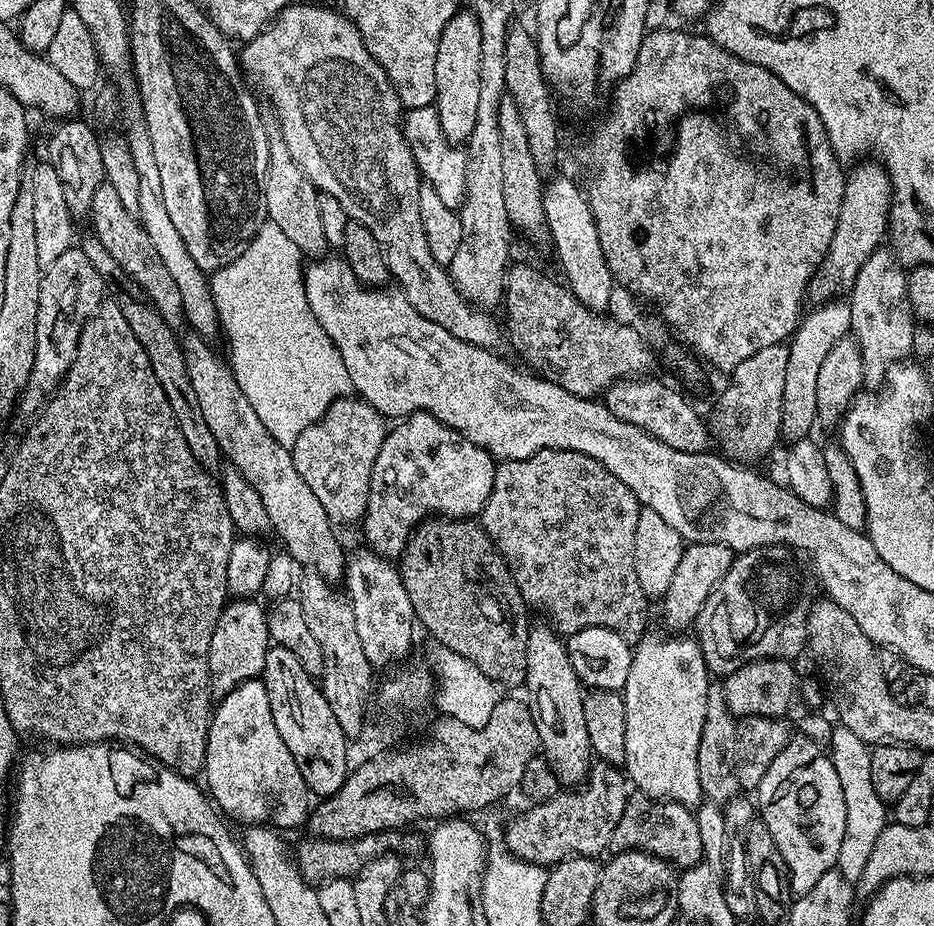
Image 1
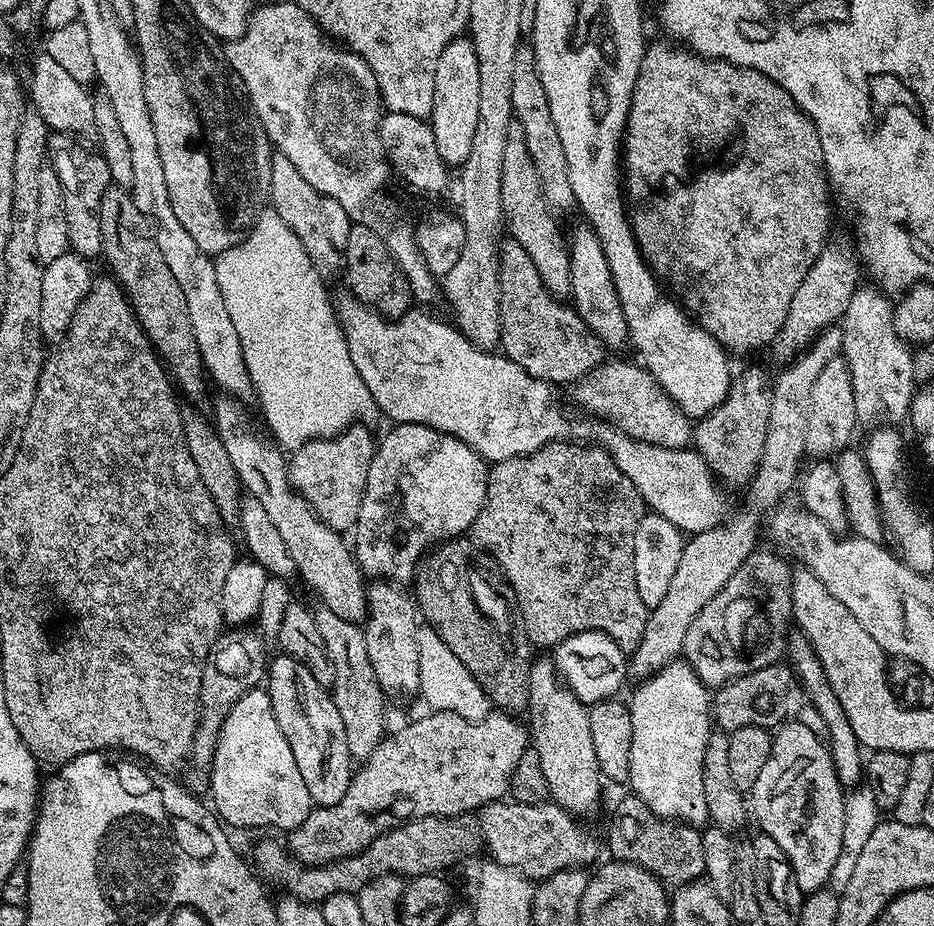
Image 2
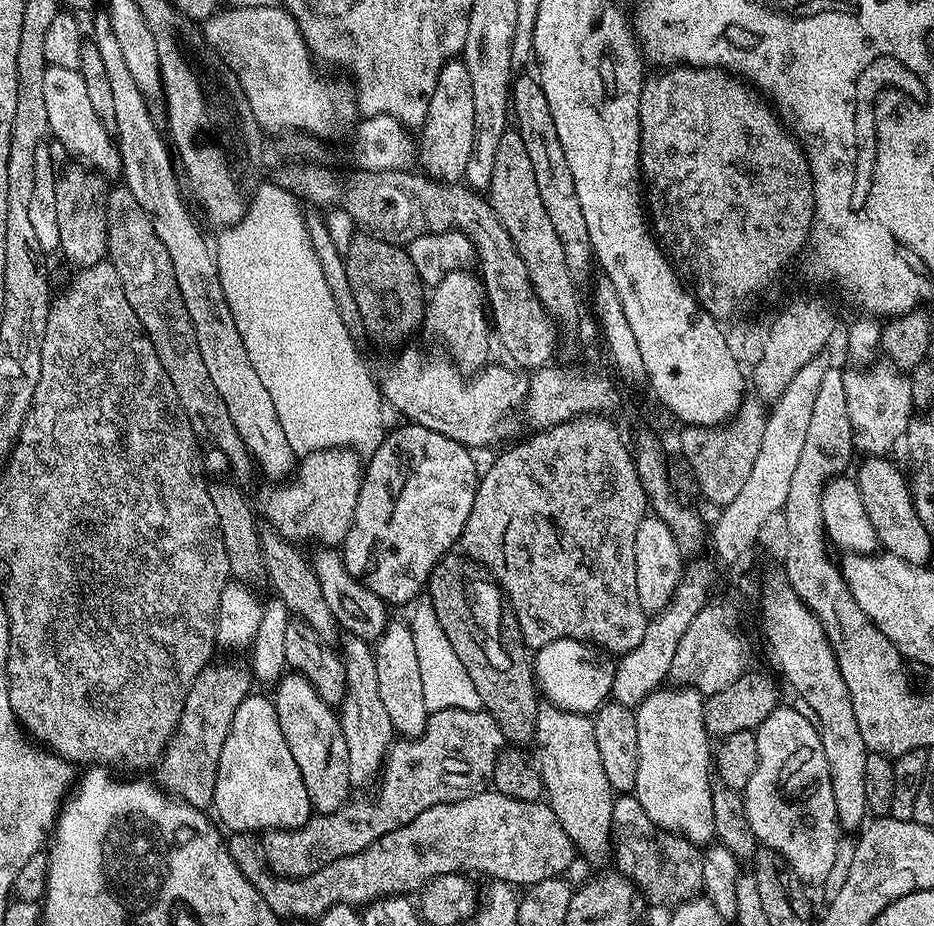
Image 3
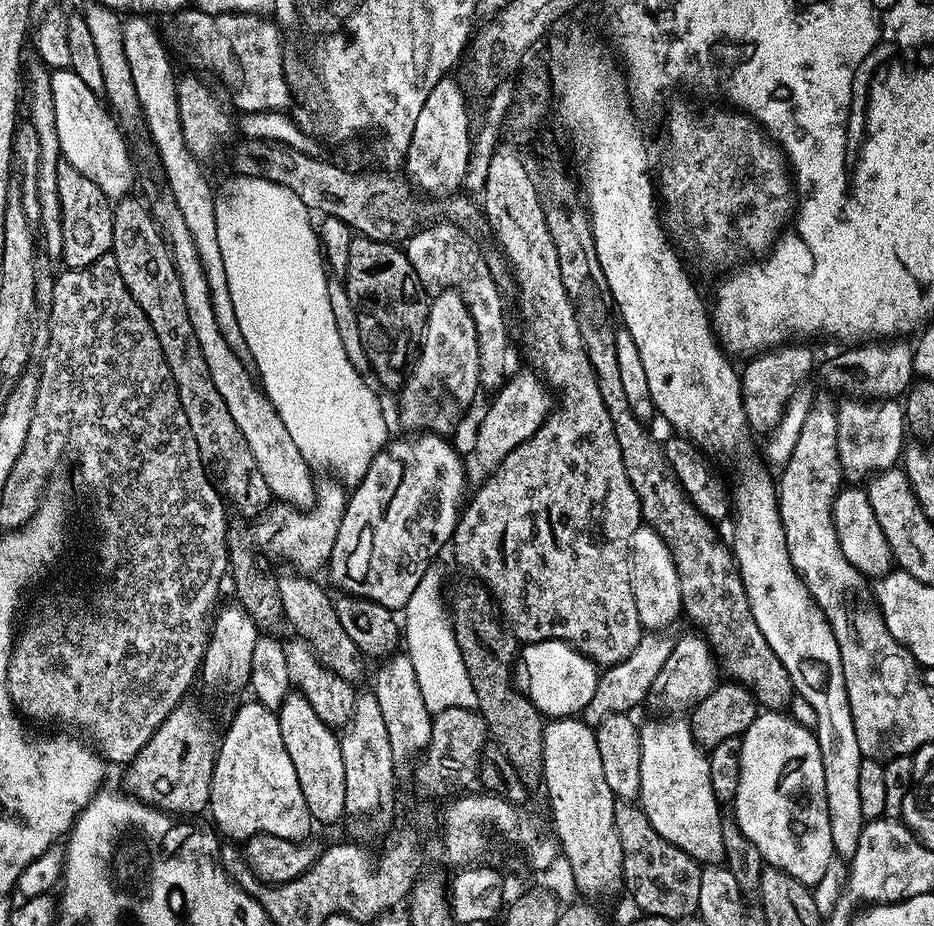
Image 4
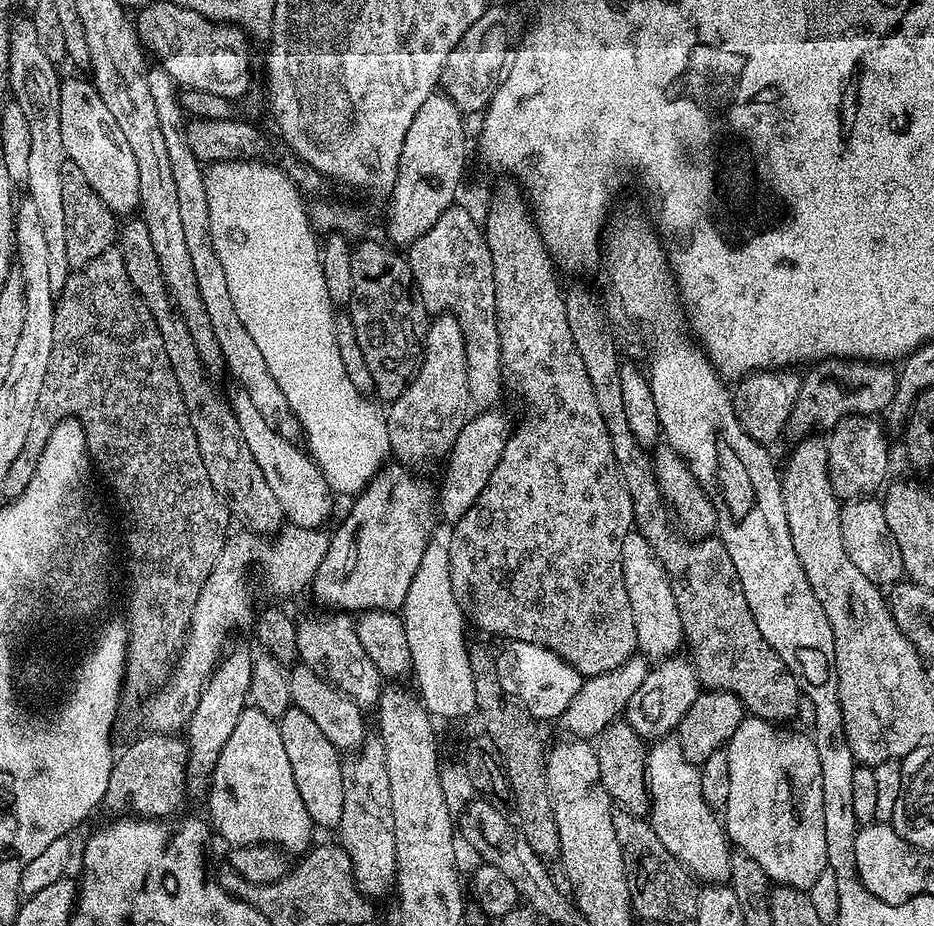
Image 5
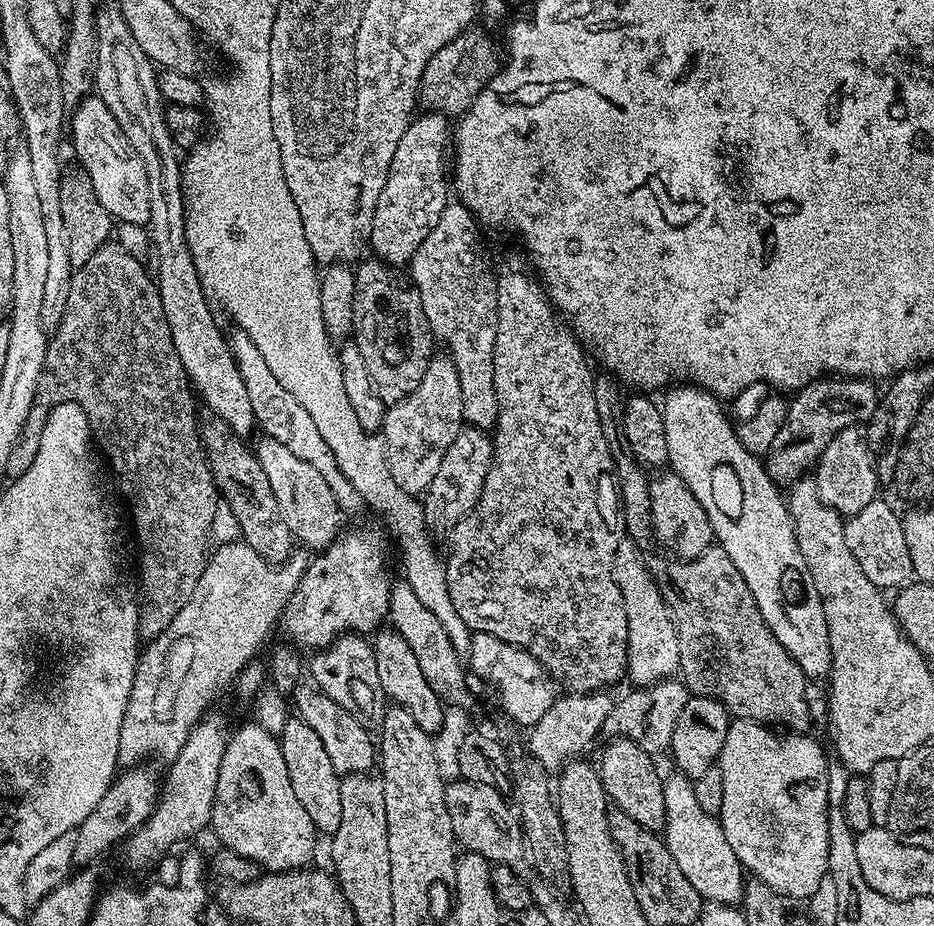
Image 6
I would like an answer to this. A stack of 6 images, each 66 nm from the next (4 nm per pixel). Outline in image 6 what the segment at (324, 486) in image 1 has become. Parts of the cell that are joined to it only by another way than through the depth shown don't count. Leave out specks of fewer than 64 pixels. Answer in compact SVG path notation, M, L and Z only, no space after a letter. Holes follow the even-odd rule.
M237 538L230 544L220 544L219 547L209 555L208 562L202 570L202 578L198 578L198 586L194 586L194 594L190 594L190 598L182 606L182 610L178 610L176 615L167 621L166 627L159 636L151 641L152 648L145 647L136 666L136 681L132 687L130 694L130 702L124 711L122 718L122 730L118 738L118 750L120 751L119 763L124 766L136 766L147 756L161 756L164 762L171 762L178 754L178 750L182 750L182 746L186 746L186 742L190 738L192 728L196 723L209 715L212 703L223 694L226 688L231 689L234 681L244 667L253 663L256 651L264 644L264 639L272 632L272 627L277 627L278 621L284 615L284 607L290 602L290 598L294 594L294 590L298 586L298 582L304 576L306 560L303 560L299 554L293 554L284 564L274 565L262 558L257 551L253 550L243 539Z

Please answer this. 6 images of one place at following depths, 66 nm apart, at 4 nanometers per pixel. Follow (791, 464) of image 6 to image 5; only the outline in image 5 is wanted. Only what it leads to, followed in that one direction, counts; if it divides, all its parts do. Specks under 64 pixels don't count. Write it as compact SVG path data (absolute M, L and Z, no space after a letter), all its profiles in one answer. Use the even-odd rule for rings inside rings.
M817 360L809 376L800 381L798 402L788 419L787 439L799 442L815 433L816 428L830 430L844 416L876 416L890 406L896 389L895 367L867 360Z

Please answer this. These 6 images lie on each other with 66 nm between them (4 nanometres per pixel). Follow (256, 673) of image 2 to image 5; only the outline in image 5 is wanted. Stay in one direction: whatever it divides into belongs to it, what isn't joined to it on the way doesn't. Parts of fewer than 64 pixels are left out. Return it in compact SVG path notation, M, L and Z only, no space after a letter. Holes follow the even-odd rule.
M147 734L141 740L136 740L124 753L115 757L112 773L110 774L110 782L106 786L106 794L104 795L103 807L109 808L110 811L116 812L112 814L127 814L132 818L172 818L172 815L179 810L184 804L184 792L186 793L186 777L188 774L188 746L187 743L179 735L176 734Z

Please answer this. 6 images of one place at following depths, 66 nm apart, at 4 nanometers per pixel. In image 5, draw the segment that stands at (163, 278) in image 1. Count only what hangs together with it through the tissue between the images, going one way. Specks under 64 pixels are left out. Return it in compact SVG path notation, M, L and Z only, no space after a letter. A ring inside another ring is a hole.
M130 218L127 219L125 222L127 222L124 226L121 227L121 230L118 234L118 248L119 251L123 254L123 261L126 262L126 272L130 275L131 284L135 286L136 292L139 293L139 295L143 298L143 300L147 304L147 308L150 310L152 314L154 314L156 325L158 326L159 333L162 334L162 340L163 340L163 346L166 347L166 354L168 359L170 359L171 368L174 370L175 378L178 380L179 384L179 390L182 392L182 398L183 401L186 404L186 410L190 414L190 422L191 425L194 428L194 434L195 438L198 441L198 450L199 453L202 454L202 462L206 469L206 474L210 477L211 485L214 486L215 492L224 500L224 503L226 504L228 508L229 515L236 521L236 519L241 523L239 524L245 531L253 532L256 535L263 535L263 536L272 536L275 535L276 532L280 530L280 528L283 527L284 524L284 511L282 510L282 506L279 505L278 498L275 497L274 490L271 489L269 484L266 481L266 476L262 473L262 470L259 469L258 462L254 459L254 454L250 451L250 446L246 443L246 438L242 435L241 426L238 424L237 416L234 415L232 412L232 406L231 403L224 397L222 398L221 394L216 390L215 386L210 382L209 379L211 379L210 374L207 370L207 368L204 366L203 362L201 361L201 356L198 354L198 348L196 347L193 335L190 334L189 327L186 326L185 320L182 319L179 312L176 310L176 308L173 306L172 298L168 292L168 287L165 286L164 279L162 278L162 272L161 272L161 263L158 262L158 256L154 251L154 244L152 243L150 239L149 234L149 227L146 226L144 220L142 218Z

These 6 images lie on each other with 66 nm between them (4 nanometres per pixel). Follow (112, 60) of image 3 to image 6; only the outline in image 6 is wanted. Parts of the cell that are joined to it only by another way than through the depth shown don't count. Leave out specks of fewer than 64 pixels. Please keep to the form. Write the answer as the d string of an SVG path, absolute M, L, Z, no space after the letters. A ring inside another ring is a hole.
M264 436L260 440L258 446L255 445L255 454L266 472L267 481L270 482L275 497L278 498L279 509L286 518L295 543L316 548L312 550L328 548L342 535L342 527L340 528L342 513L334 498L334 490L326 486L326 478L322 478L322 474L318 474L318 470L310 466L310 462L302 462L302 458L290 454L290 450L282 446L282 442L269 436Z

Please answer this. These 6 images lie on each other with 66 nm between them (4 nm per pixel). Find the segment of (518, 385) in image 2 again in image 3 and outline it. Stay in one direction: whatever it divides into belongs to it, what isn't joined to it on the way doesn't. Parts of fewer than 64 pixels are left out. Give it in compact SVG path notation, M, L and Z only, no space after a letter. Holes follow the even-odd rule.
M405 347L403 350L405 352L400 352L396 357L393 358L389 364L384 364L378 368L378 383L380 386L380 395L387 407L392 408L396 412L401 412L404 415L403 419L405 421L417 424L418 426L426 426L426 430L434 430L438 434L446 434L446 438L454 438L454 442L464 445L465 448L469 450L477 450L476 448L488 448L491 444L496 444L499 440L504 440L512 431L516 428L516 411L521 411L522 405L527 401L528 398L528 381L515 367L507 366L508 368L503 368L500 364L495 364L495 362L489 363L487 366L480 369L479 372L473 372L471 375L465 374L452 363L451 359L447 355L441 354L441 356L427 356L424 352L419 352L416 348Z

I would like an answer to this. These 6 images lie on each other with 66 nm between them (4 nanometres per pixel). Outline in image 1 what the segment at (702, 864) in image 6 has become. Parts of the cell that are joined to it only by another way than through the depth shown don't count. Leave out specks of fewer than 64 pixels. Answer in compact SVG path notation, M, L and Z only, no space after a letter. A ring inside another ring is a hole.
M682 634L664 635L668 636L645 635L643 639L635 645L632 653L630 674L626 674L626 686L622 690L624 705L626 706L626 758L624 759L622 768L626 773L627 779L631 781L635 787L637 784L637 786L640 787L637 789L639 789L643 795L650 796L654 800L673 800L679 804L686 805L688 808L695 809L697 805L701 803L702 797L704 796L702 782L698 782L698 738L702 734L702 722L706 722L706 694L708 693L708 685L710 683L710 673L706 662L702 658L702 652L695 638L691 635L678 636Z

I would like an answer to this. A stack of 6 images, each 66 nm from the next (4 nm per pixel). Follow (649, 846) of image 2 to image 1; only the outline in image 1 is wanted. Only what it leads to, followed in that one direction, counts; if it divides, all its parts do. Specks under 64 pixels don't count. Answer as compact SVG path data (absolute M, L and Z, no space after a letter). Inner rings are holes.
M643 794L629 795L626 810L622 810L618 826L614 826L610 848L613 853L649 852L677 870L692 868L704 860L695 811L673 800L654 800Z

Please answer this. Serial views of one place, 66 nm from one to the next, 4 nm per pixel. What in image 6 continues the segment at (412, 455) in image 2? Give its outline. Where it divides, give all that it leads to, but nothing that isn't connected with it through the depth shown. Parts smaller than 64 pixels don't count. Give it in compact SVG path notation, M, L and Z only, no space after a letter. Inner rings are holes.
M345 531L341 535L339 540L335 540L331 546L323 549L304 569L304 576L298 582L298 586L294 590L294 594L290 598L288 605L284 607L284 615L282 617L282 628L284 624L284 632L289 641L297 649L308 648L307 650L323 650L328 647L329 644L335 642L336 637L341 634L372 634L377 631L385 623L388 614L388 603L390 602L390 594L392 593L393 581L388 580L388 568L384 565L384 556L380 553L380 548L376 545L376 540L368 532L348 532Z

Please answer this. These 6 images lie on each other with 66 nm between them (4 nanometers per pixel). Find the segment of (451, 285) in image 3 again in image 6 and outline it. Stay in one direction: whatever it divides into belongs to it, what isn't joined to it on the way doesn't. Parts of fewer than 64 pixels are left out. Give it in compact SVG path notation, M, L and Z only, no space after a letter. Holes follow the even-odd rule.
M433 355L422 382L418 382L418 390L395 401L384 414L384 453L390 478L398 490L413 498L428 491L430 482L434 482L434 474L438 474L438 466L442 466L442 457L450 450L450 442L454 442L464 423L462 386L458 386L454 362L447 355Z

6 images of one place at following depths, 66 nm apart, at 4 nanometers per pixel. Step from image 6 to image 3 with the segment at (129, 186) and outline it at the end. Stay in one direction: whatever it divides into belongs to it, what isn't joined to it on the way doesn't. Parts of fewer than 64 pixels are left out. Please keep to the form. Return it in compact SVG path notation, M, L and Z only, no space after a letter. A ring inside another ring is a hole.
M49 64L42 78L42 98L46 100L48 131L53 137L60 139L61 146L72 158L105 177L117 177L121 173L120 151L115 146L111 131L101 122L98 114L94 114L86 91L86 82L82 82L82 74Z

